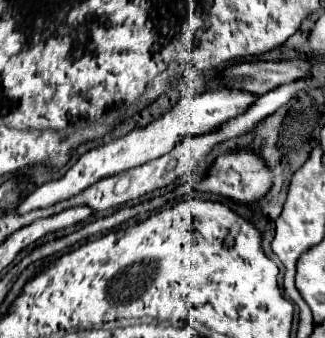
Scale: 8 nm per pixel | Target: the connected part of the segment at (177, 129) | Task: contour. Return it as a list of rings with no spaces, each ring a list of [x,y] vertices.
[[[215,90],[215,92],[183,96],[171,110],[167,110],[163,116],[155,118],[147,126],[135,128],[121,138],[115,138],[107,144],[101,144],[101,146],[85,152],[65,172],[65,176],[61,176],[57,180],[49,180],[43,186],[39,186],[33,194],[29,194],[29,198],[25,198],[25,202],[17,208],[17,212],[25,214],[25,210],[51,206],[53,202],[61,202],[61,200],[85,190],[85,186],[91,186],[91,182],[97,182],[97,178],[105,178],[109,174],[119,174],[119,172],[129,170],[133,166],[141,166],[141,162],[149,162],[153,158],[159,158],[161,154],[167,154],[177,142],[181,142],[181,138],[191,136],[191,134],[205,134],[205,132],[221,126],[221,122],[237,116],[241,110],[245,110],[245,106],[249,106],[249,102],[253,102],[253,98],[255,98],[253,94],[243,92],[243,90],[231,90],[231,92],[229,90]]]

